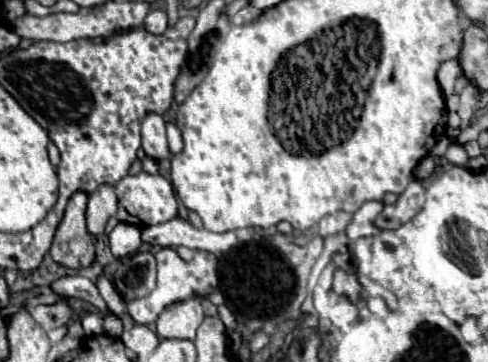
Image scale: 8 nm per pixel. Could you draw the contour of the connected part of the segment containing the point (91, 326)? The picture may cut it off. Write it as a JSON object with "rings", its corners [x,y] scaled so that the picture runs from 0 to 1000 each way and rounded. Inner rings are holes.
{"rings":[[[189,862],[176,867],[176,878],[168,884],[176,928],[201,928],[201,923],[209,923],[213,917],[209,895],[213,895],[213,884],[205,878],[205,867],[189,867]]]}

